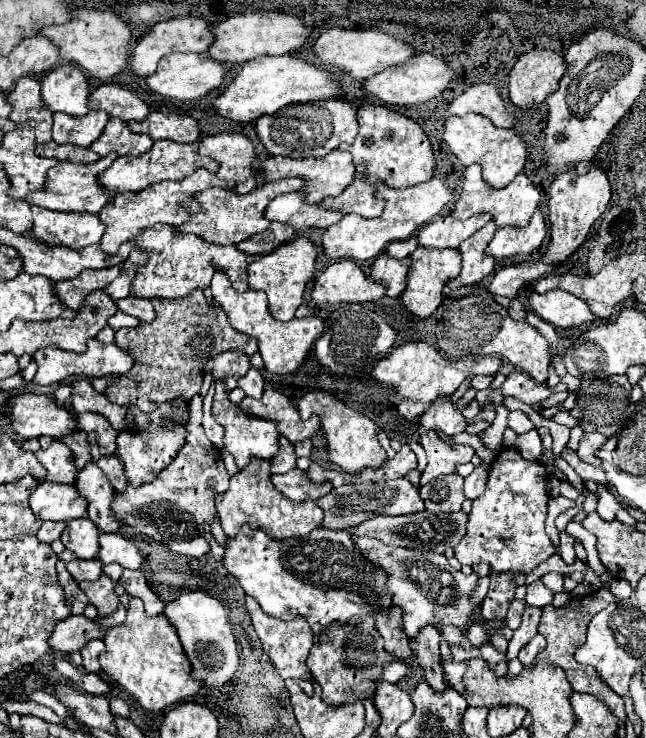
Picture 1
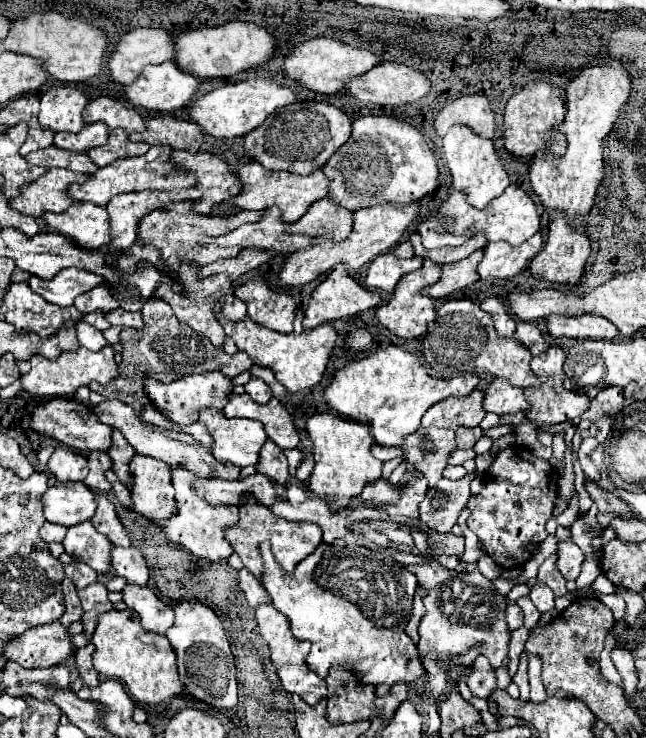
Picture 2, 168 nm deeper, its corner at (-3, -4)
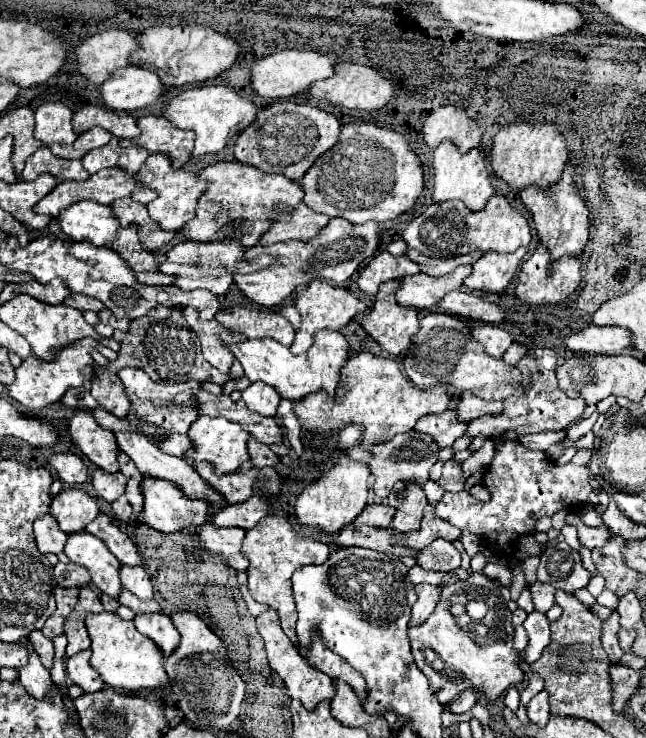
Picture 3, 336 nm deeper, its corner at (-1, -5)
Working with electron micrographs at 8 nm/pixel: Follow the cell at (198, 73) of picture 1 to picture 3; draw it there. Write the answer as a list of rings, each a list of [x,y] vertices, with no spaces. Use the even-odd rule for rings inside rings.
[[[124,67],[112,73],[100,87],[100,97],[106,107],[114,111],[136,111],[158,101],[168,87],[162,83],[158,73],[144,67]]]

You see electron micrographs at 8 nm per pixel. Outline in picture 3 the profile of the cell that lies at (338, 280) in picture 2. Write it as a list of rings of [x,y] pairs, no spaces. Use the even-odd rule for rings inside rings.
[[[316,279],[316,281],[312,281],[308,285],[308,289],[304,293],[298,295],[296,309],[302,315],[302,327],[296,331],[296,339],[294,339],[290,349],[294,353],[304,353],[312,345],[312,337],[314,337],[316,331],[320,331],[320,329],[340,329],[346,323],[350,323],[356,313],[362,313],[368,307],[366,307],[364,301],[356,299],[354,295],[350,295],[350,291],[346,291],[344,287],[330,285],[330,283],[322,281],[322,279]]]

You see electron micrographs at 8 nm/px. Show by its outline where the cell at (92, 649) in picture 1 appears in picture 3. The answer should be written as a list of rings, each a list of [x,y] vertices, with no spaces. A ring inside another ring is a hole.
[[[86,649],[84,653],[78,653],[74,657],[68,657],[66,671],[68,671],[70,681],[74,685],[80,685],[84,689],[84,693],[96,693],[104,687],[104,683],[100,681],[100,675],[90,667],[88,659],[90,659],[90,649]]]

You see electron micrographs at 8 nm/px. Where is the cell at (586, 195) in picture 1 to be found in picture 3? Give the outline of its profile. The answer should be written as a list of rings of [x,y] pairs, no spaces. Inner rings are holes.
[[[538,245],[536,251],[528,261],[524,261],[520,275],[518,275],[518,287],[516,297],[518,305],[546,305],[546,303],[560,303],[564,301],[580,283],[580,259],[572,255],[564,255],[550,263],[548,249],[544,245]]]

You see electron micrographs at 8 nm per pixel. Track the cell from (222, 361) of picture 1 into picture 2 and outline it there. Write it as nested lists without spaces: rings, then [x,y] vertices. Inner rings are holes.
[[[220,372],[190,374],[182,380],[170,382],[170,384],[162,384],[162,382],[150,380],[150,376],[146,376],[144,392],[146,392],[146,396],[150,396],[150,402],[154,404],[154,408],[158,408],[162,414],[166,414],[170,418],[170,422],[174,422],[178,426],[188,426],[188,424],[196,422],[198,412],[204,408],[222,410],[226,406],[228,396],[232,394],[232,382],[230,382],[230,378],[222,376]]]

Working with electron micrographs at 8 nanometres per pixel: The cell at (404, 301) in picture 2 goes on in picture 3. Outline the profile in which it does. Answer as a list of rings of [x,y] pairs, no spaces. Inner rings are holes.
[[[392,279],[392,281],[386,281],[384,285],[380,285],[380,293],[376,293],[372,309],[366,313],[358,313],[354,317],[392,355],[400,355],[400,353],[408,351],[408,347],[412,345],[412,337],[420,329],[420,311],[414,307],[402,307],[396,301],[396,291],[400,289],[400,285],[402,285],[400,279]]]

